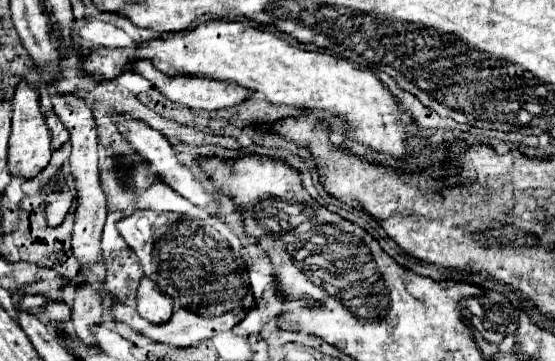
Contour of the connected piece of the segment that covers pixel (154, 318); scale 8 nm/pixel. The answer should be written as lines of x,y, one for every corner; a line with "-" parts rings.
146,276
140,280
136,302
138,314
152,324
164,324
172,314
172,300
160,290
156,282

